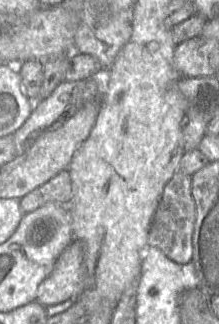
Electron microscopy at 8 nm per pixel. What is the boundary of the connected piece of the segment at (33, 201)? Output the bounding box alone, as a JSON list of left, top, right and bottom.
[19,169,72,213]

